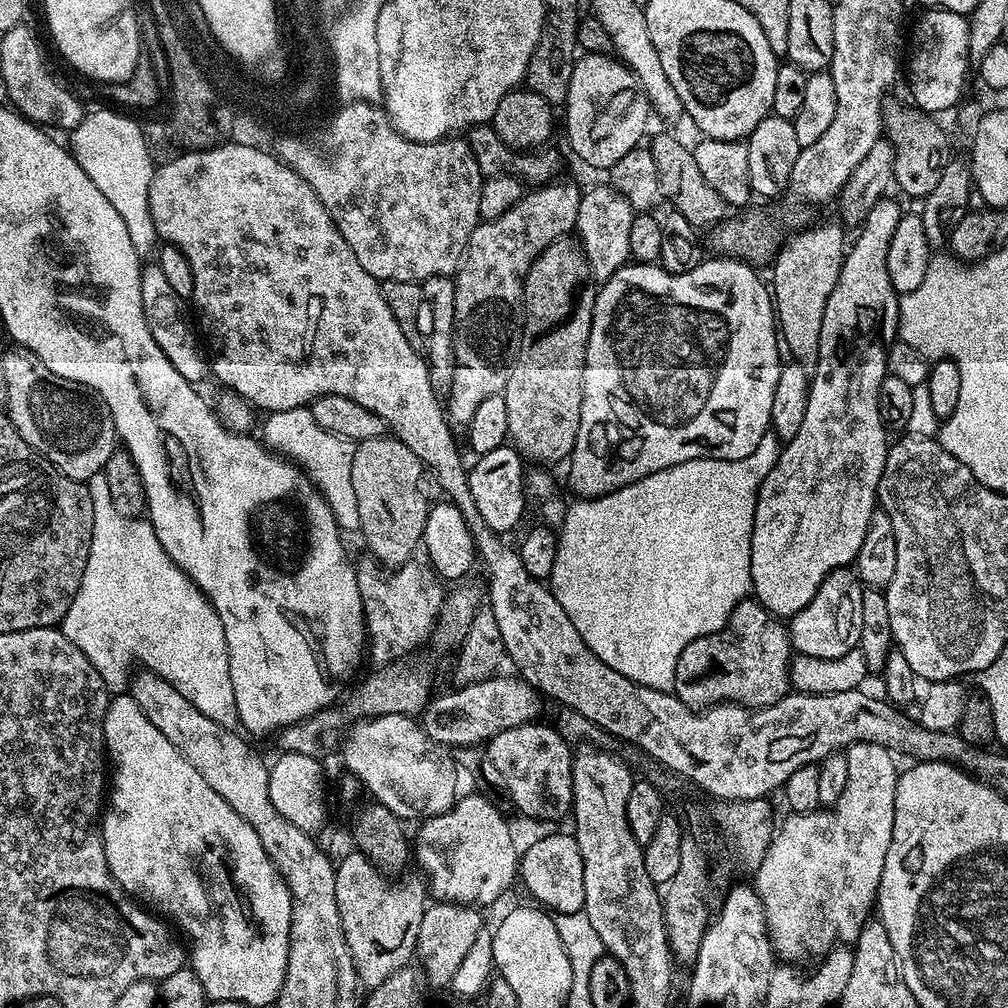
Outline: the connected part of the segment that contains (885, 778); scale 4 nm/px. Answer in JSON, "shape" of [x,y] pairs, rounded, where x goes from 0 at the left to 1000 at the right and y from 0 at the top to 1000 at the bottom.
{"shape":[[[855,736],[842,738],[841,771],[837,783],[822,806],[782,808],[778,818],[769,822],[756,855],[748,862],[748,882],[758,901],[762,931],[769,947],[780,954],[794,954],[805,944],[816,945],[830,935],[848,935],[869,900],[869,888],[875,875],[875,859],[879,859],[879,843],[887,827],[887,788],[891,773],[890,751],[874,738]]]}

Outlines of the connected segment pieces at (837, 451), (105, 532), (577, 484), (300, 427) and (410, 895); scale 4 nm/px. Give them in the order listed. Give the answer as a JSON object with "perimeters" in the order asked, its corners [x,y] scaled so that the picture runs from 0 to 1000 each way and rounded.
{"perimeters":[[[[885,196],[872,198],[863,208],[863,212],[852,223],[849,239],[844,239],[843,245],[837,251],[835,268],[831,280],[827,280],[827,288],[823,288],[823,296],[819,296],[819,312],[815,312],[815,335],[812,343],[812,355],[804,369],[802,382],[802,398],[800,399],[800,413],[796,418],[786,438],[779,439],[774,445],[774,453],[770,460],[760,470],[756,482],[752,486],[752,494],[748,502],[748,522],[746,523],[746,537],[744,538],[744,569],[746,570],[746,587],[749,594],[753,595],[758,604],[771,613],[785,613],[790,611],[792,605],[796,605],[812,589],[812,581],[827,565],[840,563],[848,557],[855,543],[855,536],[859,532],[860,523],[863,522],[864,510],[871,504],[873,491],[873,475],[875,466],[879,462],[881,445],[883,443],[882,426],[877,420],[873,410],[873,384],[881,367],[881,344],[887,340],[893,324],[893,294],[887,288],[883,280],[883,268],[879,266],[879,252],[883,248],[883,236],[887,236],[887,224],[891,224],[895,213],[895,207],[885,199]]],[[[102,470],[86,477],[86,482],[93,498],[93,530],[79,584],[62,620],[63,631],[89,653],[89,661],[101,669],[101,677],[108,688],[128,686],[133,671],[131,662],[136,655],[144,659],[141,661],[146,666],[172,679],[196,705],[216,720],[233,723],[238,709],[232,696],[232,681],[228,677],[224,629],[212,601],[197,581],[167,553],[165,546],[161,546],[161,538],[157,538],[146,515],[123,512],[116,506]]],[[[700,256],[688,268],[662,270],[654,261],[637,262],[624,260],[614,266],[605,277],[594,283],[587,299],[587,322],[579,352],[579,378],[577,379],[577,407],[573,435],[563,457],[563,476],[570,491],[575,494],[600,492],[610,484],[633,478],[658,464],[664,464],[686,456],[731,456],[745,450],[748,442],[763,432],[765,403],[768,387],[776,364],[775,346],[772,344],[772,314],[763,283],[754,279],[749,265],[737,258],[725,256]]],[[[306,403],[268,409],[261,415],[263,416],[261,439],[275,452],[290,457],[308,473],[313,485],[323,494],[338,529],[356,529],[355,494],[351,494],[351,474],[347,474],[350,438],[343,434],[332,433],[327,427],[321,427],[312,417],[310,406]]],[[[349,843],[345,848],[338,849],[332,858],[331,891],[335,895],[335,907],[339,915],[339,923],[343,931],[343,938],[347,942],[347,950],[353,959],[353,971],[362,981],[375,979],[387,966],[410,951],[415,935],[415,919],[419,919],[419,907],[427,893],[420,868],[398,868],[396,871],[386,871],[376,861],[372,861],[358,845]]]]}

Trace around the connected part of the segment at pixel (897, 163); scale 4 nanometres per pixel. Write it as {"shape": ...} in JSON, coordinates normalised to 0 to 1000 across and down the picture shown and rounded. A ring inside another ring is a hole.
{"shape":[[[885,101],[878,102],[877,105],[877,131],[889,150],[885,178],[888,186],[893,186],[899,193],[916,196],[923,192],[923,188],[927,188],[927,185],[931,185],[931,177],[935,177],[935,169],[938,169],[946,151],[940,144],[940,135],[937,132],[936,125],[929,120],[932,118],[900,105]]]}

